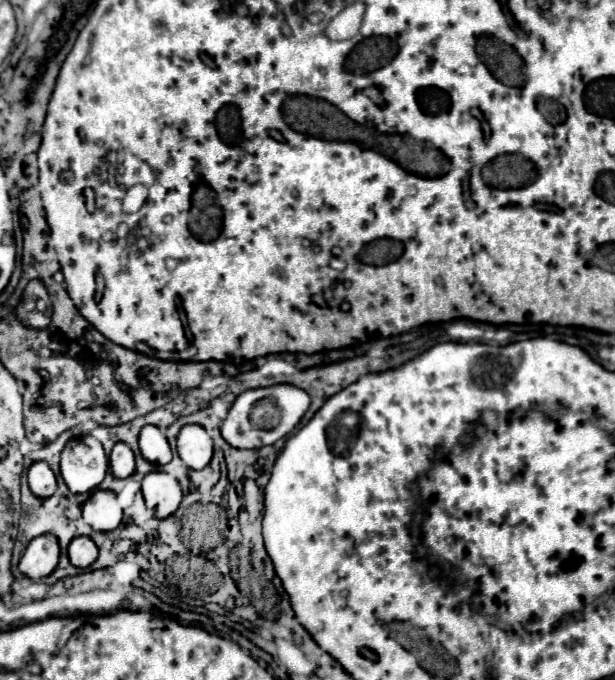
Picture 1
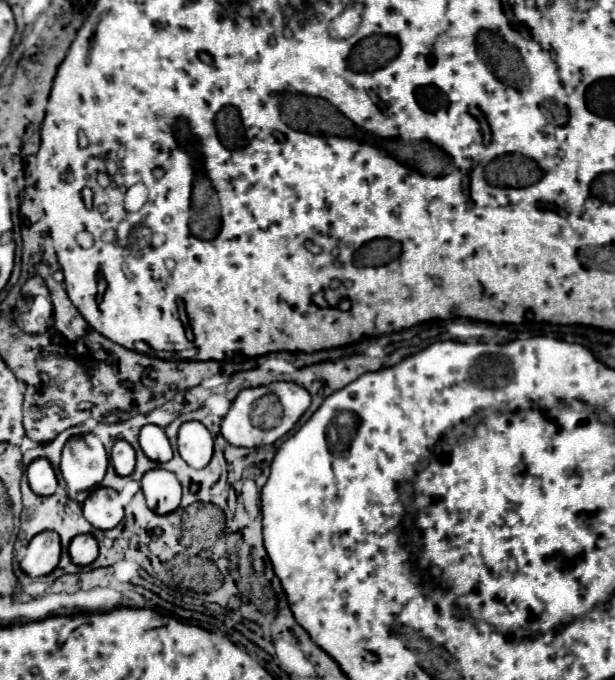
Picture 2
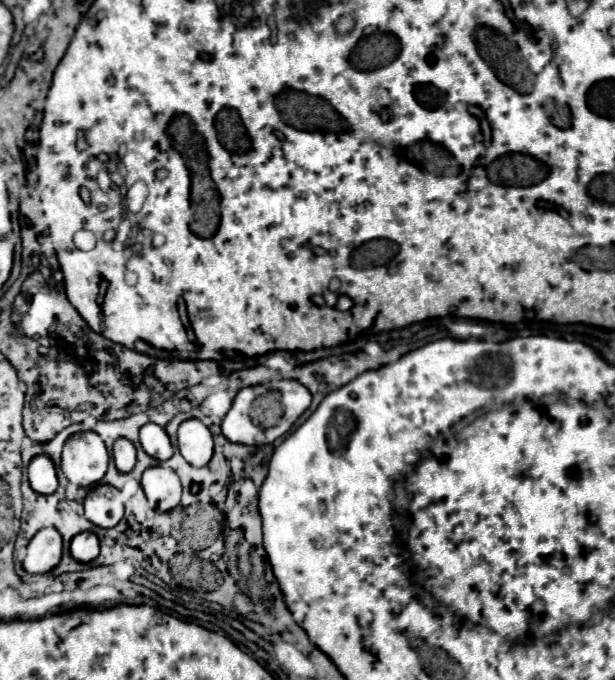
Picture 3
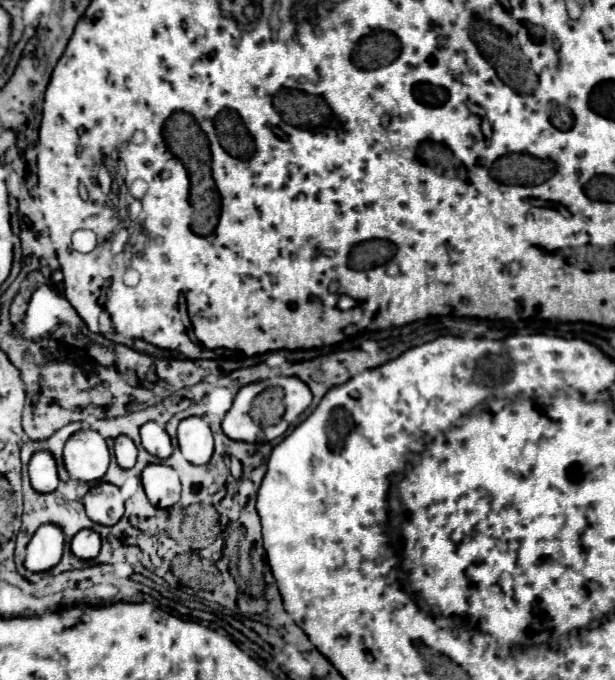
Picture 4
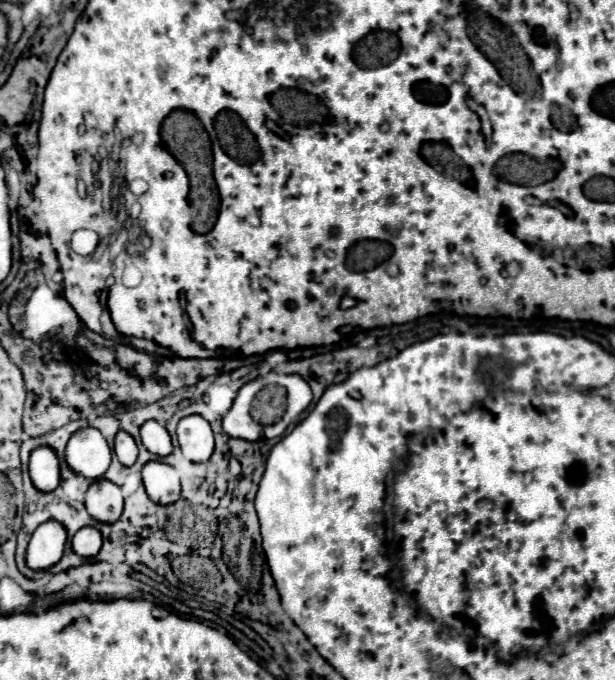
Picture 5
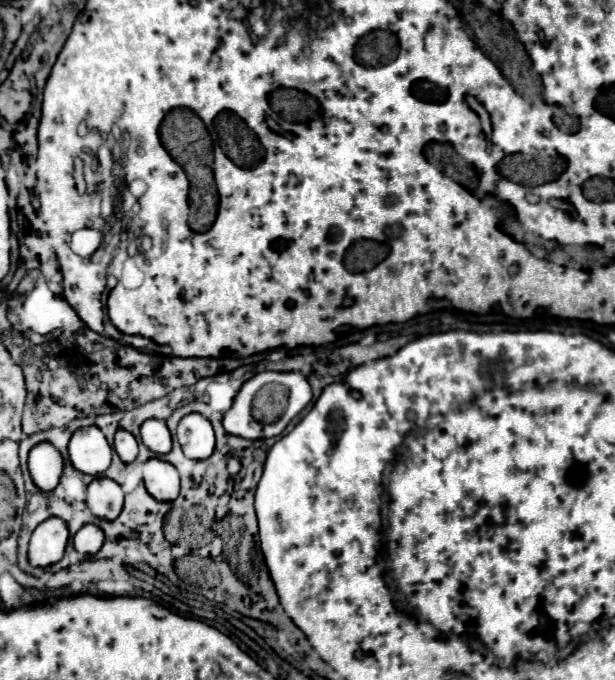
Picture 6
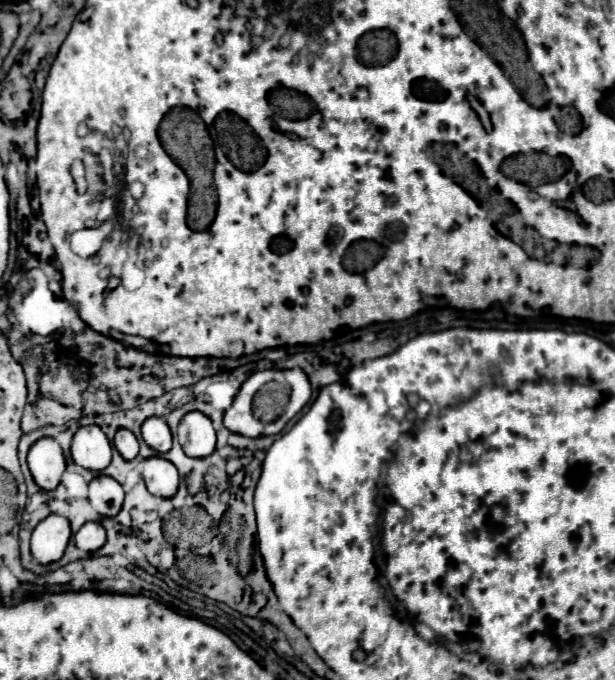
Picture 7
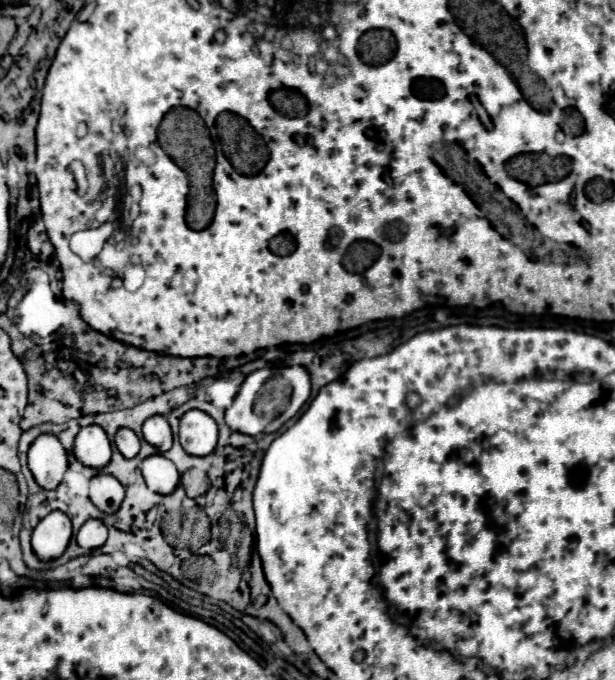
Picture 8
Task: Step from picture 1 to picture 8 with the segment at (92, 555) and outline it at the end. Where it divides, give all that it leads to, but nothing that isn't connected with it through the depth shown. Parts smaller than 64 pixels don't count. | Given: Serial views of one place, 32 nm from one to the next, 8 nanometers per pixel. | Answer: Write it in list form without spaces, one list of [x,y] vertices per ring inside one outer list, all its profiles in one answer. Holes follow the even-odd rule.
[[[88,520],[78,530],[76,542],[84,550],[98,550],[106,542],[106,536],[108,536],[108,530],[102,524],[102,520]]]

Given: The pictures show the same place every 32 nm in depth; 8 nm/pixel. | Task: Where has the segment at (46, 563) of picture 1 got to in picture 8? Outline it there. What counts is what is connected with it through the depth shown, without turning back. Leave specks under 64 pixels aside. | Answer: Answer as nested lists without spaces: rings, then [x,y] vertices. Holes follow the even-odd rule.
[[[50,512],[38,522],[38,526],[32,532],[32,550],[44,562],[54,560],[66,550],[70,536],[72,524],[68,516],[64,516],[62,512]]]

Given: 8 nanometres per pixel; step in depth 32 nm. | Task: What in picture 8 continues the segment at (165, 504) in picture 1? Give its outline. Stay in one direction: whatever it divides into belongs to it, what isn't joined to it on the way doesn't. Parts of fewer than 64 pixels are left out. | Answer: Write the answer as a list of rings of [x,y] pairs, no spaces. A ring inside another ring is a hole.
[[[162,454],[144,458],[140,464],[140,470],[142,470],[142,476],[144,476],[148,488],[162,496],[172,494],[180,482],[180,474],[178,474],[176,466]]]

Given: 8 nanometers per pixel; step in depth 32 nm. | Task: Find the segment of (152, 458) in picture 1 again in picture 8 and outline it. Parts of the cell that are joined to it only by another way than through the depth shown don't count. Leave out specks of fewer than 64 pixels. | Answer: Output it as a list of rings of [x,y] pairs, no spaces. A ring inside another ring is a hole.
[[[152,416],[142,426],[142,436],[148,444],[152,444],[158,452],[166,452],[172,448],[172,430],[164,416]]]

